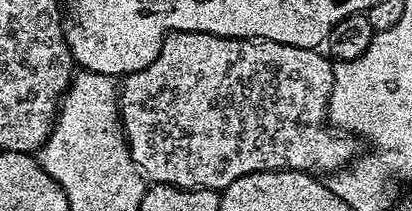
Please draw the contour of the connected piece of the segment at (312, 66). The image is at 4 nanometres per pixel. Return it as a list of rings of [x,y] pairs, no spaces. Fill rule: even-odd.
[[[170,32],[167,38],[163,41],[161,51],[157,55],[153,63],[149,63],[149,67],[145,67],[141,71],[136,73],[129,73],[126,77],[122,78],[121,88],[119,90],[119,120],[123,123],[123,134],[127,137],[127,146],[131,152],[131,158],[136,167],[138,167],[140,173],[148,182],[156,185],[176,185],[182,189],[214,189],[216,191],[222,191],[229,187],[229,183],[233,183],[233,179],[241,179],[241,175],[253,175],[254,173],[260,173],[261,171],[281,171],[282,169],[292,169],[293,171],[301,171],[302,173],[310,173],[312,175],[334,175],[339,172],[340,169],[350,166],[352,162],[360,156],[361,146],[360,138],[342,131],[336,131],[334,128],[329,127],[329,118],[327,115],[327,104],[331,98],[331,92],[335,86],[335,80],[333,79],[333,71],[335,70],[332,58],[324,55],[318,48],[306,49],[305,47],[289,47],[288,45],[282,45],[281,43],[273,43],[272,41],[261,41],[258,39],[252,39],[250,37],[218,37],[217,35],[209,35],[208,33],[173,33]]]

